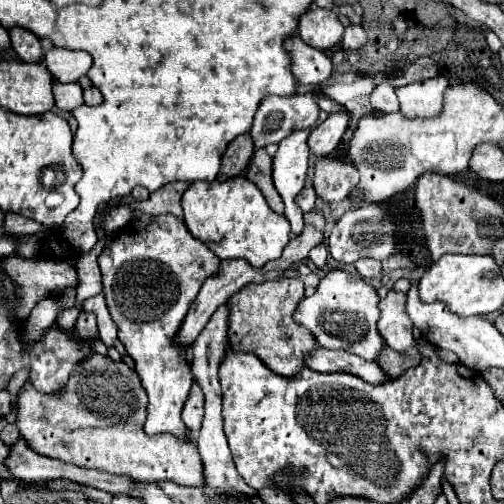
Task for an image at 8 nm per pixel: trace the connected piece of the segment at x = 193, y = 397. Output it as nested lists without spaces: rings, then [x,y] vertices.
[[[194,383],[190,389],[190,397],[186,399],[186,405],[182,409],[182,421],[192,431],[192,435],[198,433],[202,425],[202,417],[204,417],[204,397],[202,397],[202,389]]]

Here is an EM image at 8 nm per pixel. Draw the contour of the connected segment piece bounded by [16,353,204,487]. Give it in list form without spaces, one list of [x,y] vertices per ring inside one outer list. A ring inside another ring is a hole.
[[[90,353],[90,357],[86,357],[86,361],[78,365],[78,371],[70,375],[66,389],[62,389],[62,393],[38,393],[26,381],[18,397],[16,427],[20,435],[26,439],[28,447],[40,455],[114,475],[124,473],[134,477],[136,481],[170,479],[178,485],[198,485],[198,487],[204,485],[198,445],[194,445],[192,439],[182,441],[182,437],[170,437],[170,433],[150,437],[142,429],[144,421],[146,421],[146,391],[142,389],[138,373],[128,365],[124,365],[122,361],[112,361],[108,355],[100,353]]]

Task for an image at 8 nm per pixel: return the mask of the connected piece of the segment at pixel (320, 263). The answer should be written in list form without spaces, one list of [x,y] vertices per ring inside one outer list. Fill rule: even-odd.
[[[318,245],[310,251],[310,261],[318,267],[318,269],[324,269],[326,267],[326,257],[328,257],[328,251],[324,245]]]

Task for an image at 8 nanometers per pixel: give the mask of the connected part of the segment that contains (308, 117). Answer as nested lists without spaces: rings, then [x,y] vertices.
[[[314,93],[290,95],[290,97],[266,97],[262,99],[250,135],[256,149],[268,143],[280,143],[292,131],[308,129],[318,121],[320,107]]]

